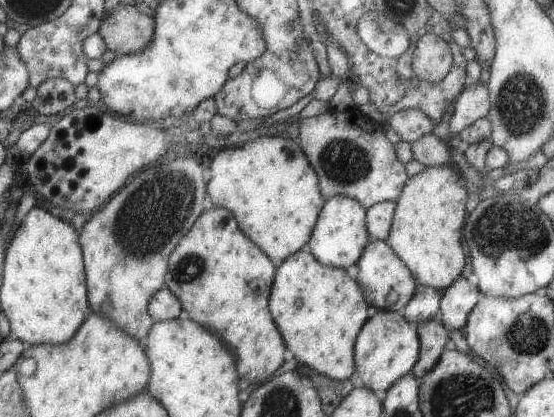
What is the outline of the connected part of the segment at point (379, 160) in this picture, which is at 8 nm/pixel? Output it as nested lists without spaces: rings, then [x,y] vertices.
[[[329,108],[326,112],[322,114],[317,114],[316,116],[311,116],[308,118],[303,118],[299,120],[299,135],[296,139],[300,148],[304,151],[310,166],[314,169],[316,173],[318,182],[319,182],[319,189],[321,195],[323,196],[324,200],[329,199],[331,196],[334,195],[342,195],[353,198],[357,200],[365,209],[373,204],[382,202],[382,201],[394,201],[398,198],[399,192],[403,187],[403,184],[406,182],[408,178],[406,176],[406,170],[404,169],[404,164],[398,161],[396,154],[394,153],[394,144],[390,143],[388,139],[386,139],[385,133],[385,125],[379,124],[374,120],[370,120],[368,117],[360,116],[360,120],[358,120],[358,112],[354,114],[354,112],[338,112],[338,110],[334,110],[334,108]]]

